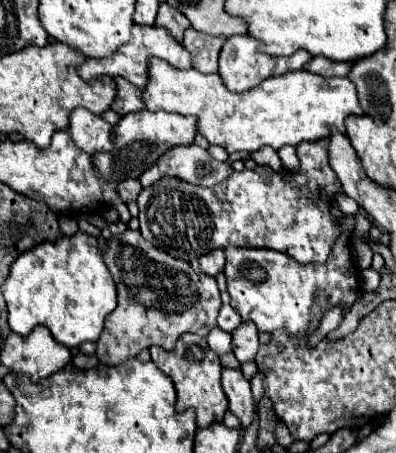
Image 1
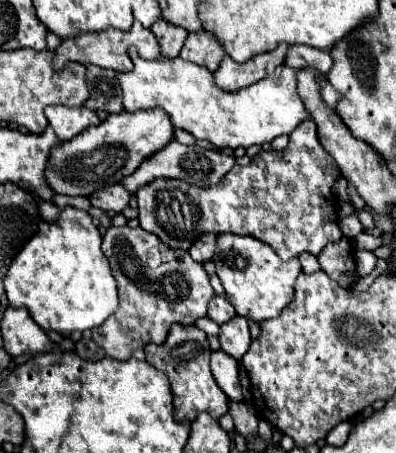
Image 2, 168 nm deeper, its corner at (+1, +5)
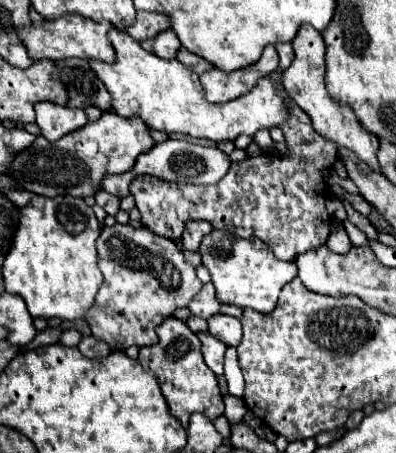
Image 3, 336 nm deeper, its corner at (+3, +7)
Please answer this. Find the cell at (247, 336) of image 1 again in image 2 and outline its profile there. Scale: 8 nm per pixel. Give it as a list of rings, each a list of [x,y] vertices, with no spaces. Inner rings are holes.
[[[236,316],[236,318],[232,318],[232,322],[224,322],[220,326],[218,340],[220,340],[220,346],[224,352],[228,352],[236,360],[240,360],[246,354],[248,344],[252,342],[246,318]]]

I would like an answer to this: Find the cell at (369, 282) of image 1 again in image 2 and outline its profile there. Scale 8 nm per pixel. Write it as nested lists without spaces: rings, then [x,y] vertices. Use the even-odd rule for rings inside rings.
[[[358,248],[358,250],[356,250],[356,266],[358,266],[358,274],[368,276],[368,274],[374,270],[374,266],[376,266],[376,256],[374,256],[374,252]]]

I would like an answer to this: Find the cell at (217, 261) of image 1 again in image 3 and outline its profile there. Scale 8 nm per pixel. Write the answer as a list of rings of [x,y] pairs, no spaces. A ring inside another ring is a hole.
[[[200,220],[190,222],[190,224],[186,226],[184,234],[182,234],[182,246],[184,246],[186,250],[198,252],[202,238],[204,238],[210,230],[212,230],[212,224],[210,224],[210,222],[200,222]]]

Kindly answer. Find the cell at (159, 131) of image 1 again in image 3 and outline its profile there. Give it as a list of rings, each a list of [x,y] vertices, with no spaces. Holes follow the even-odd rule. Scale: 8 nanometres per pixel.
[[[104,112],[96,122],[62,136],[56,142],[48,142],[44,136],[38,136],[36,142],[16,156],[12,164],[12,178],[20,182],[24,190],[54,198],[54,196],[78,196],[86,198],[100,190],[104,176],[128,172],[138,154],[148,152],[154,146],[150,128],[142,118],[124,118],[116,112]]]

